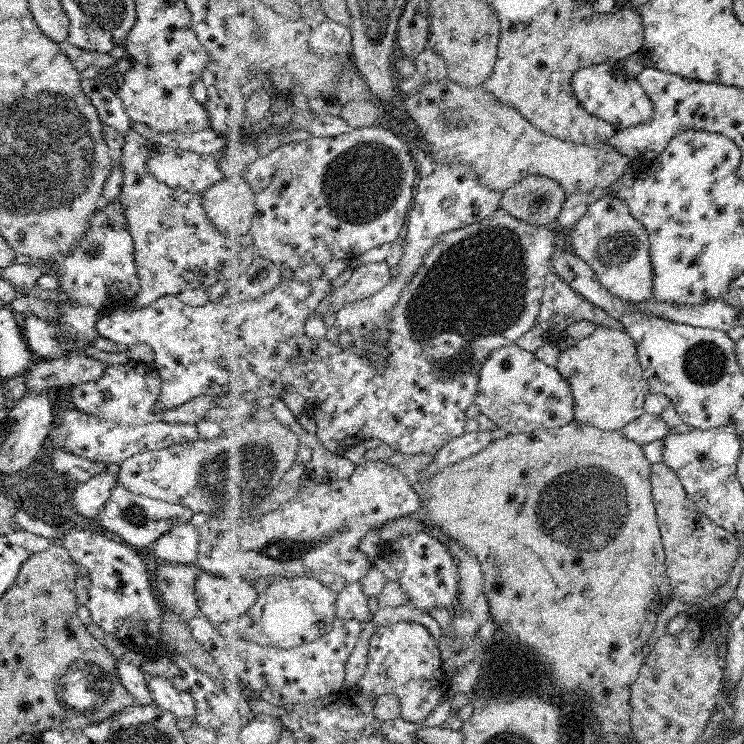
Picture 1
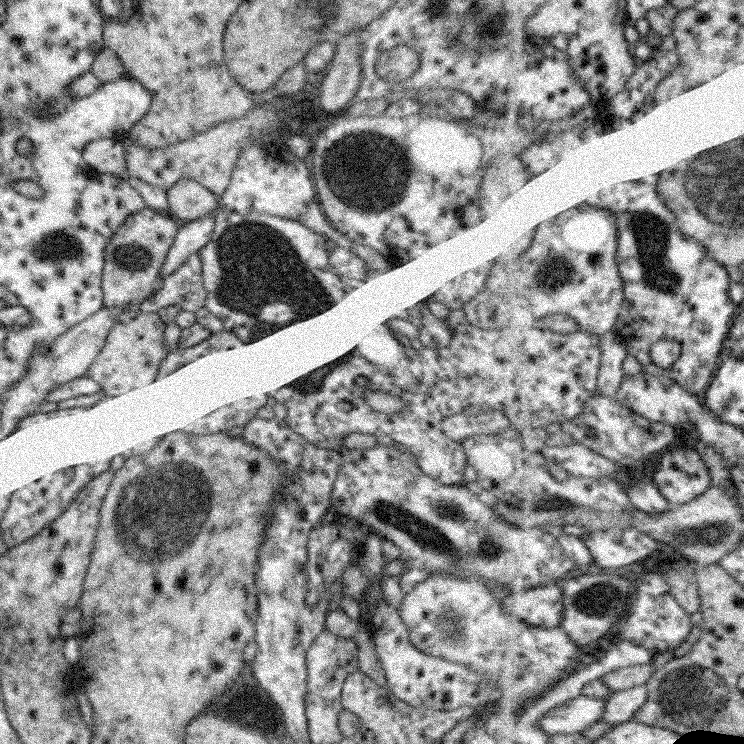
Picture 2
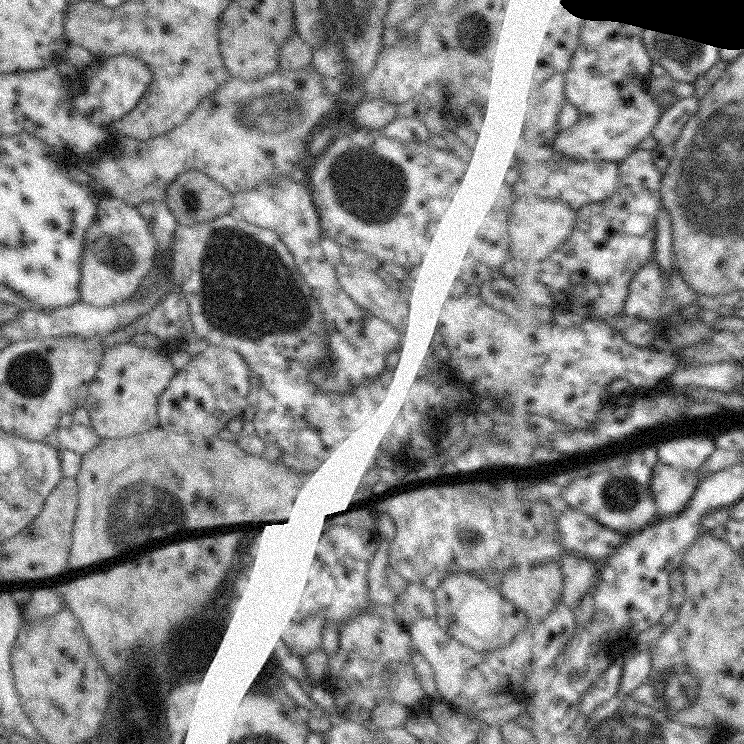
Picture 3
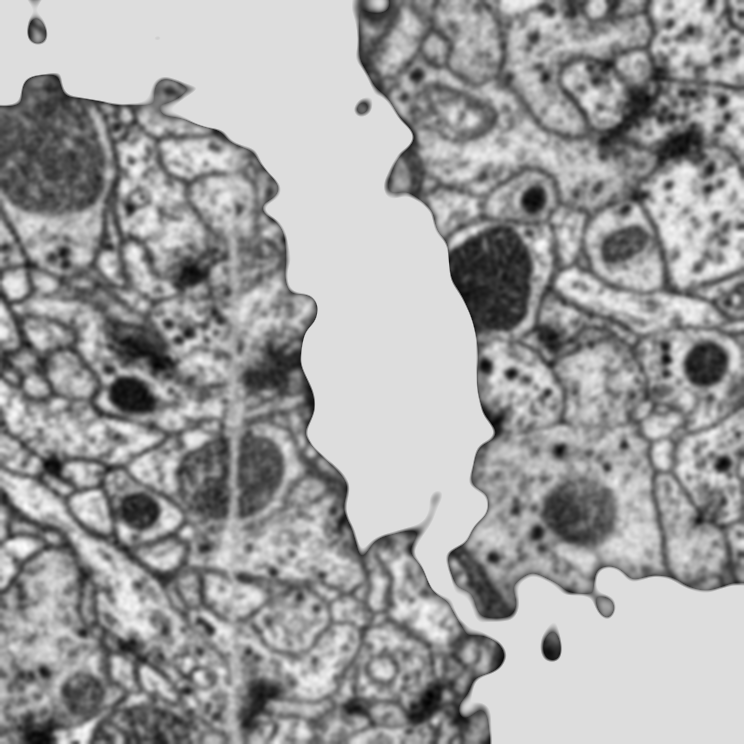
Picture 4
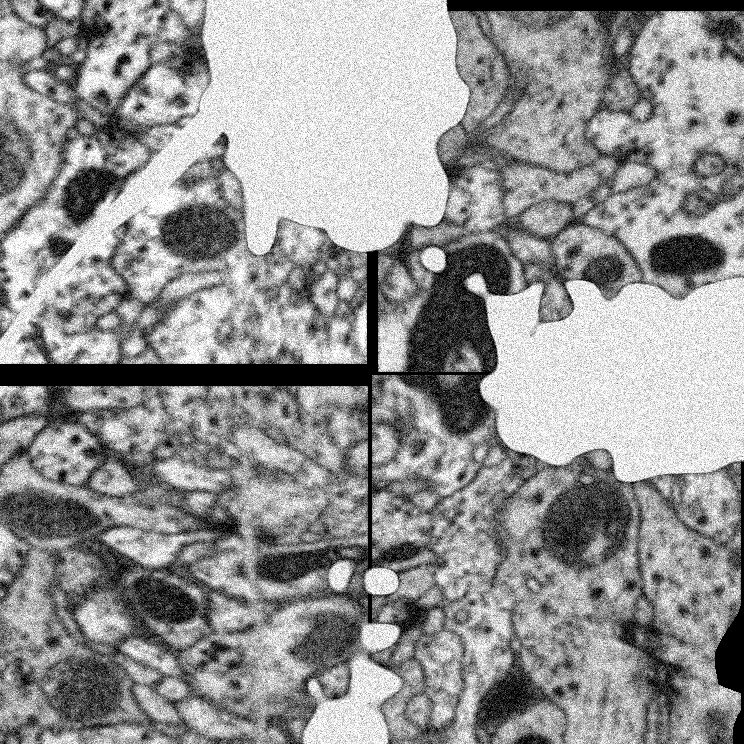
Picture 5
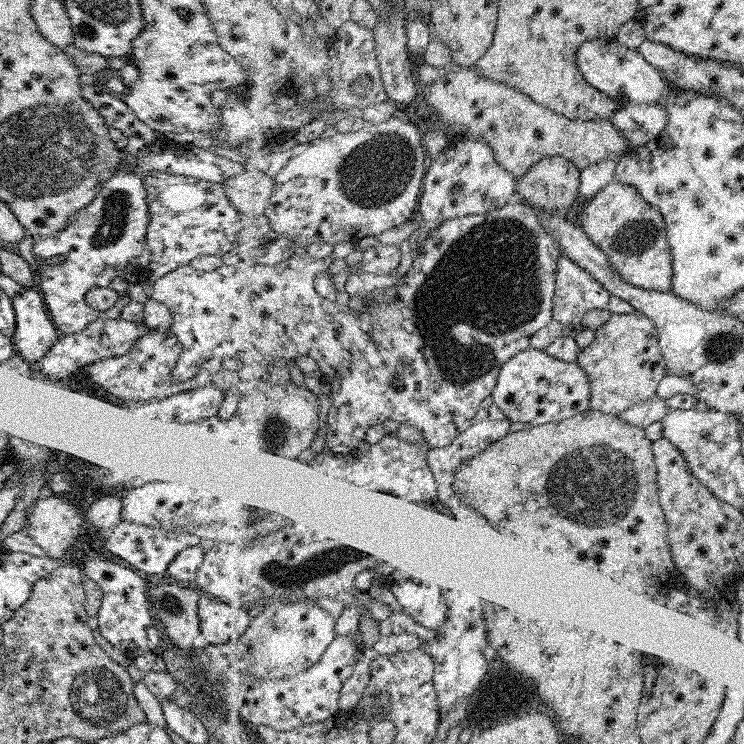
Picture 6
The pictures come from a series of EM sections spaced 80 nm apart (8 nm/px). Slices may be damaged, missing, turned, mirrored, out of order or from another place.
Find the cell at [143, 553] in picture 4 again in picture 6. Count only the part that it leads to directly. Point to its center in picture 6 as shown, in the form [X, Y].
[183, 569]

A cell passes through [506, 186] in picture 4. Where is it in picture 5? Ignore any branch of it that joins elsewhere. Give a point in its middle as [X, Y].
[548, 219]

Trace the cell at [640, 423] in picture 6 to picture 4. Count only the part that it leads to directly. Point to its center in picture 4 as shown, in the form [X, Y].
[659, 426]

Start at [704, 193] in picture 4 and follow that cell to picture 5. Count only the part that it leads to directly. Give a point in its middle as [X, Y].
[707, 100]

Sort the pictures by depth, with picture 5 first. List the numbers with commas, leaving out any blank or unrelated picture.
5, 2, 6, 1, 3, 4

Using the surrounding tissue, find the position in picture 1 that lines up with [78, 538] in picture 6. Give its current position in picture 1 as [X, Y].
[72, 508]

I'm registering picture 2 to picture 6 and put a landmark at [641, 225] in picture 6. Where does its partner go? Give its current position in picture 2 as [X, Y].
[123, 246]

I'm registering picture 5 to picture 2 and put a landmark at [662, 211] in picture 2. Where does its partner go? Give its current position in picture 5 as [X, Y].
[73, 179]

